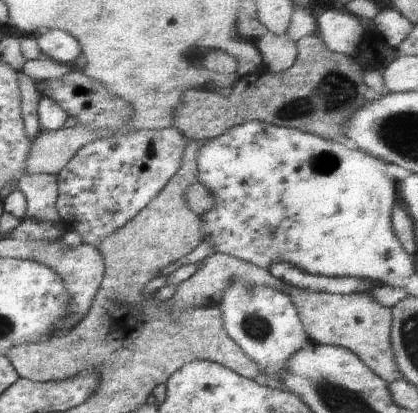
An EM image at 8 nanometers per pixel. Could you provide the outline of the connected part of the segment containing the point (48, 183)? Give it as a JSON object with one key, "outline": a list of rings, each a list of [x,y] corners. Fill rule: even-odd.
{"outline":[[[27,174],[18,181],[18,188],[26,195],[24,218],[40,222],[60,223],[56,208],[58,198],[57,175]]]}

